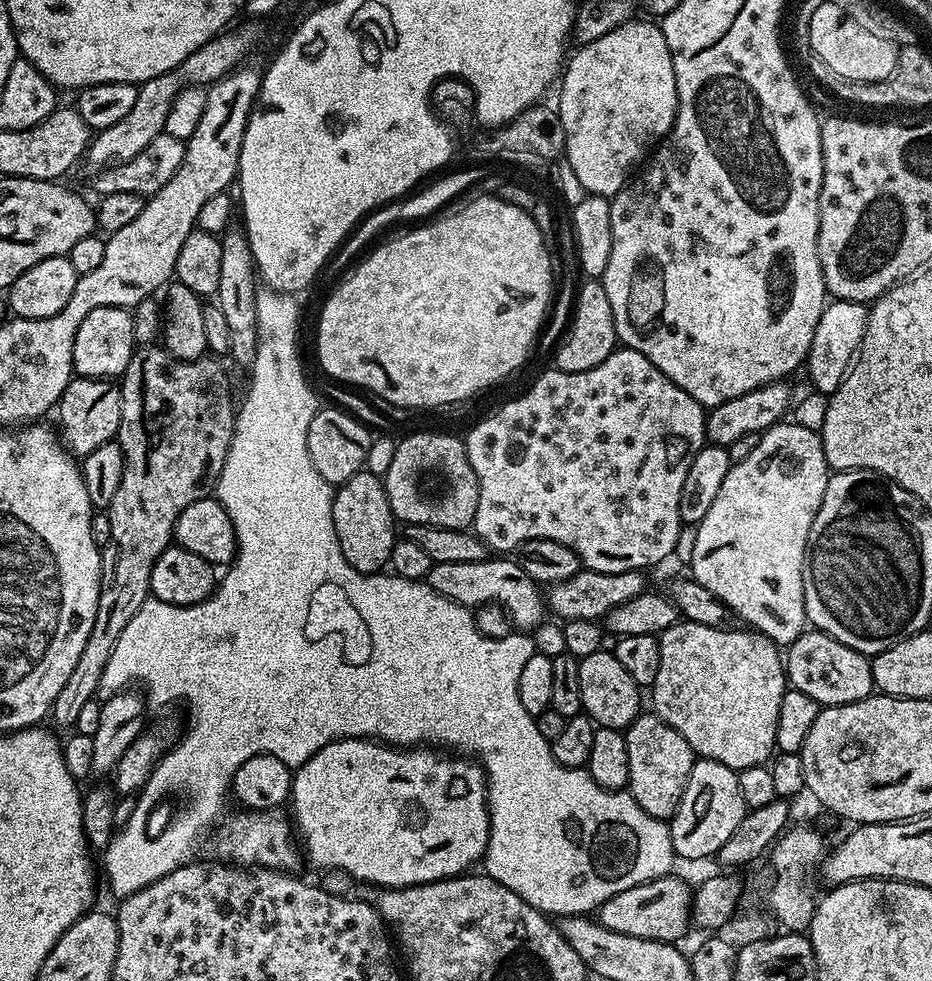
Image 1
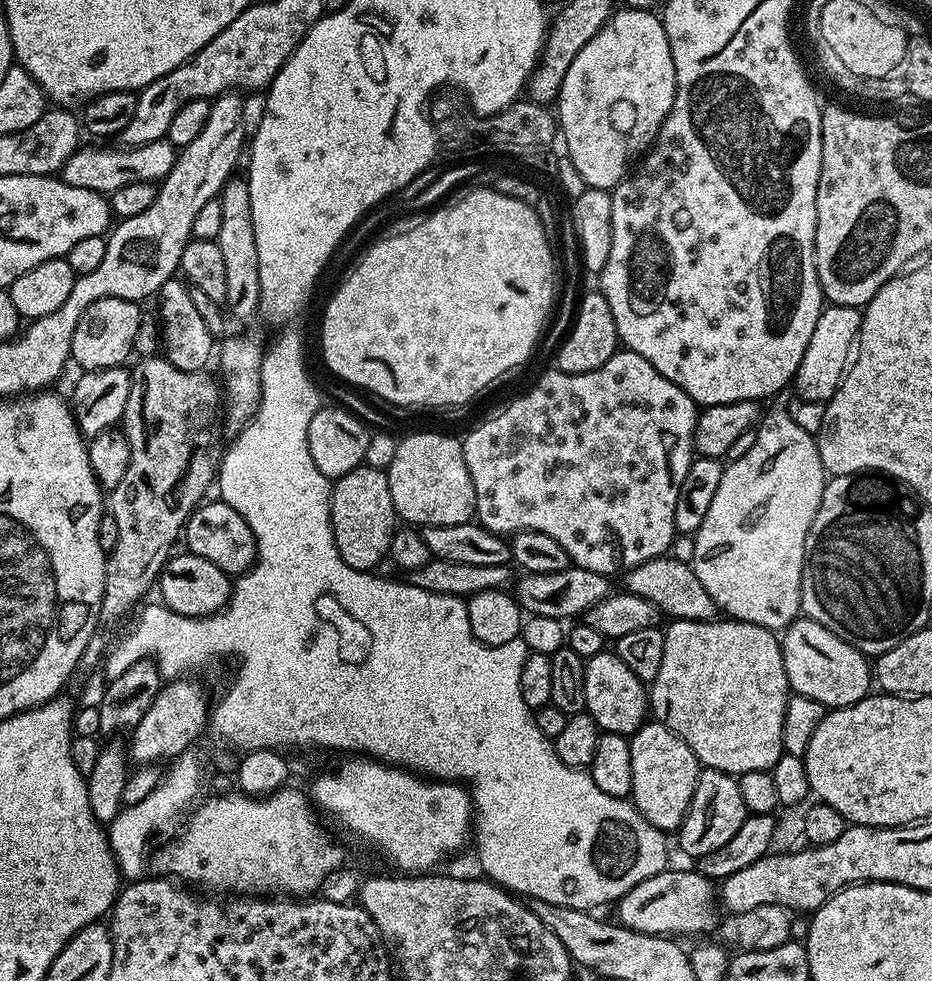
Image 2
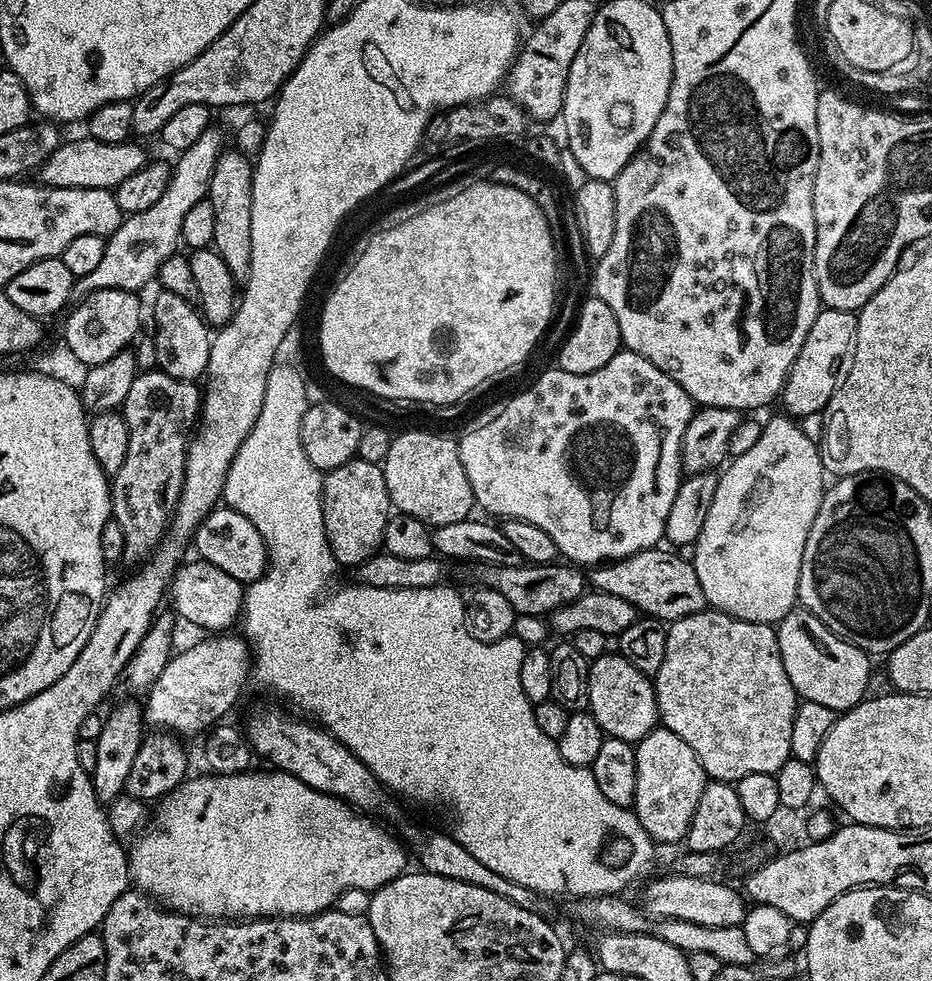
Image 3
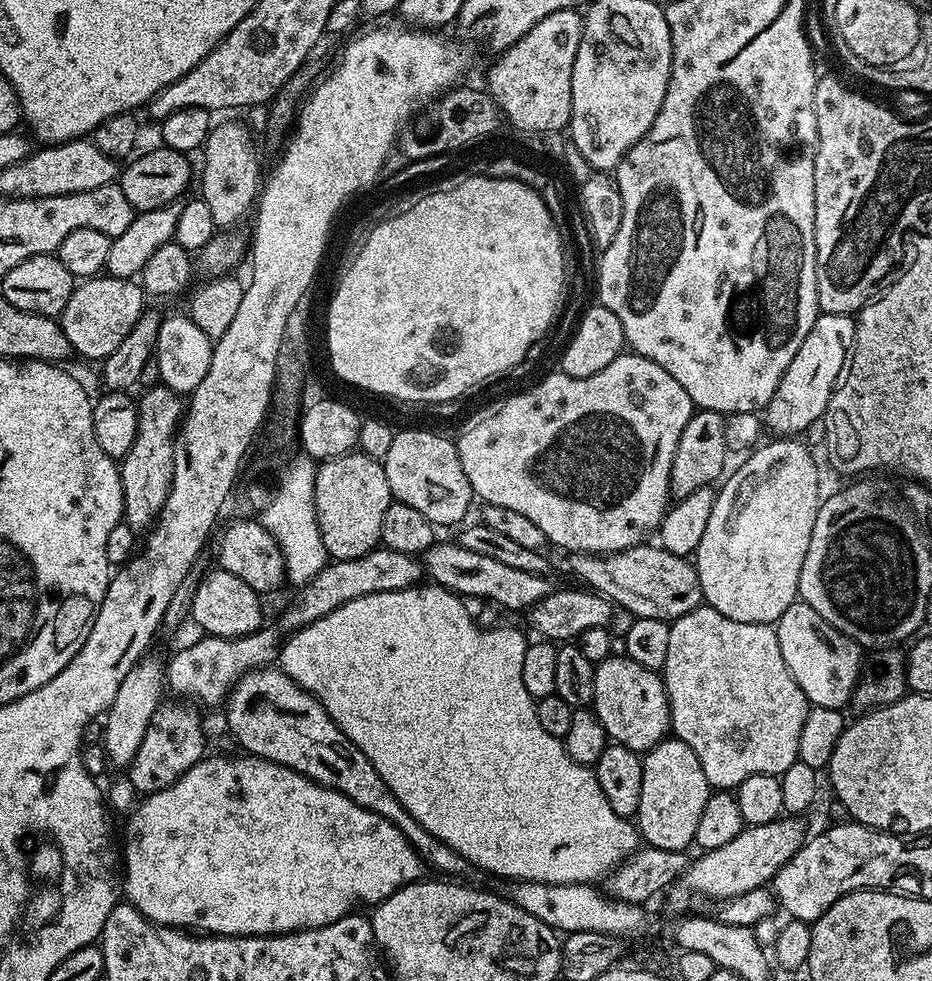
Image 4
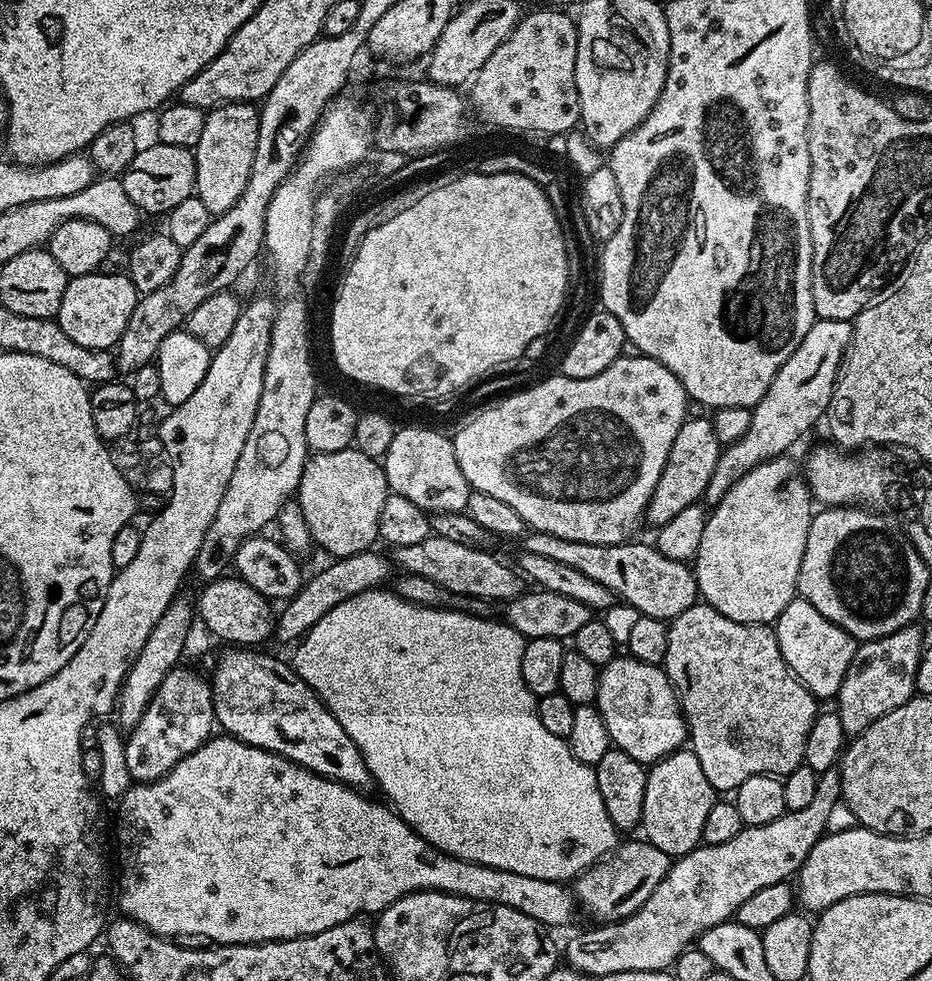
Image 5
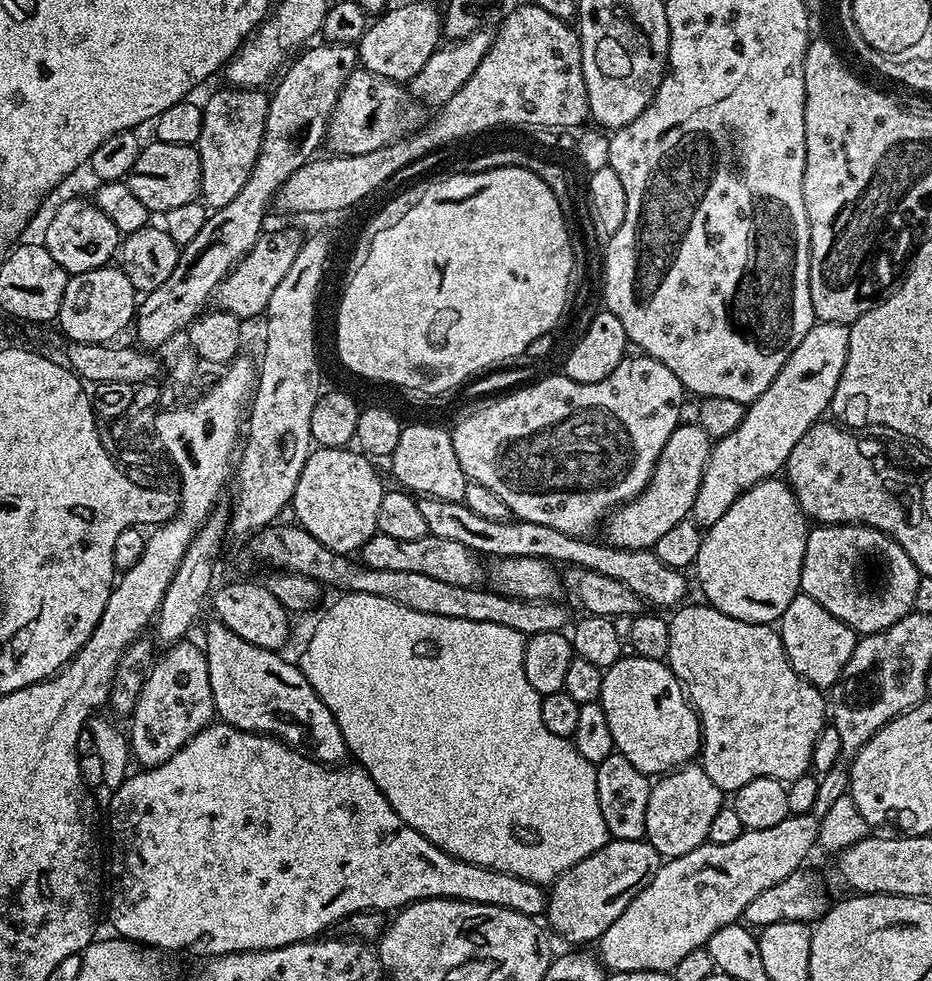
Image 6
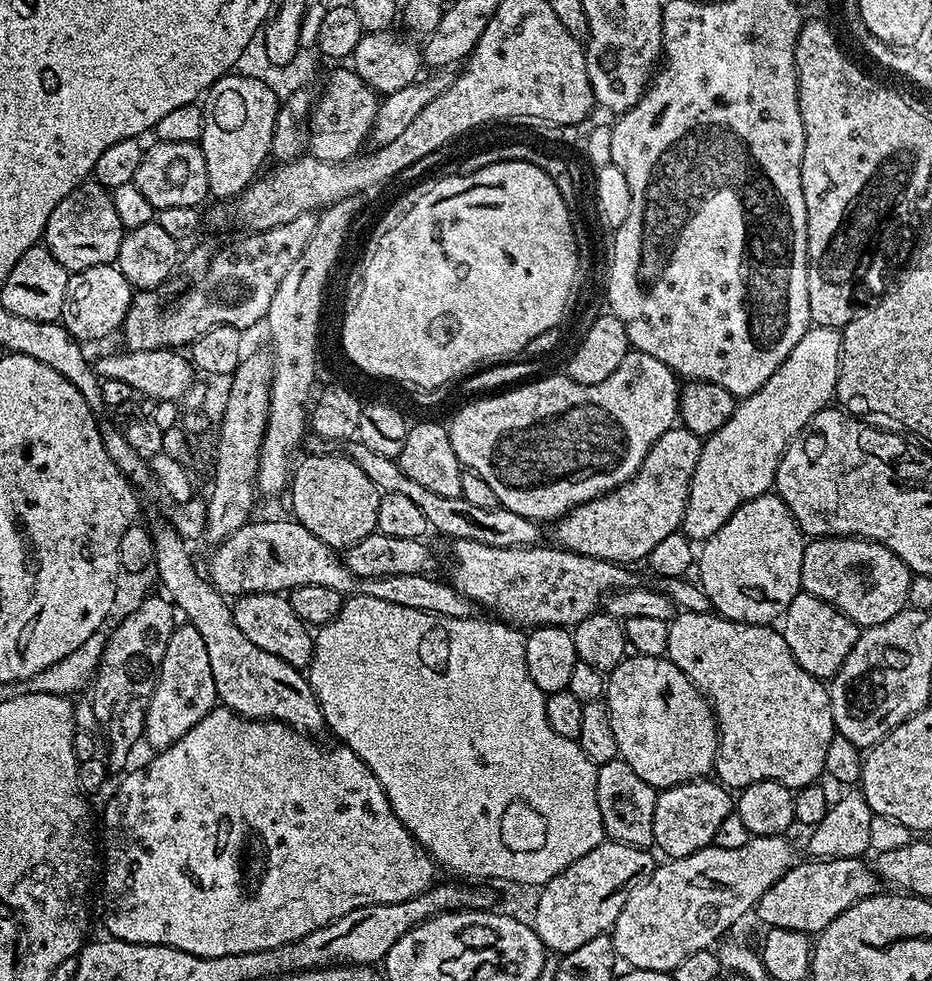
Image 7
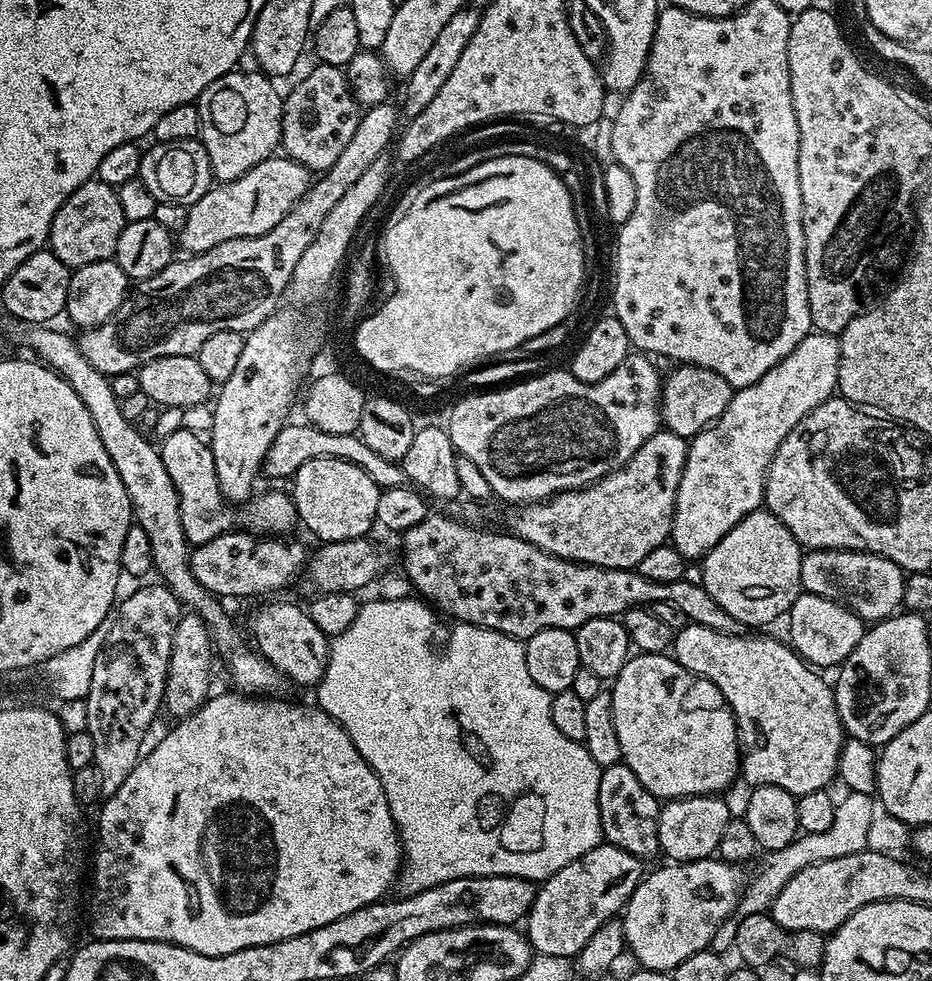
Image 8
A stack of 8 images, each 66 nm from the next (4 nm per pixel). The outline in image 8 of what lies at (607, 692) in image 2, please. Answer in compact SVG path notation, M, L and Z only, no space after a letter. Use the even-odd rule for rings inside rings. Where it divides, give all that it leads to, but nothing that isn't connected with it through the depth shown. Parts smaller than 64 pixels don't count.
M645 652L643 654L629 655L626 666L617 674L615 680L611 681L610 691L612 694L612 705L614 706L614 730L618 730L618 746L622 746L622 762L630 770L634 770L634 778L650 790L661 801L677 800L683 796L711 796L723 793L723 788L728 788L732 784L732 779L737 779L740 771L740 741L736 735L736 719L718 686L706 678L694 675L690 670L686 670L671 655L658 652Z

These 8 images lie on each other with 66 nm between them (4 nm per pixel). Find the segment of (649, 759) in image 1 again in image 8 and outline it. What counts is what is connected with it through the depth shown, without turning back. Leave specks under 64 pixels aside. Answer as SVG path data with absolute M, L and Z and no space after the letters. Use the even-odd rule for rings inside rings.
M720 794L683 796L677 800L661 803L658 818L660 852L668 855L669 861L682 864L691 860L707 860L715 857L718 842L722 842L722 833L726 830L726 822L734 819L734 812L728 809L724 798Z

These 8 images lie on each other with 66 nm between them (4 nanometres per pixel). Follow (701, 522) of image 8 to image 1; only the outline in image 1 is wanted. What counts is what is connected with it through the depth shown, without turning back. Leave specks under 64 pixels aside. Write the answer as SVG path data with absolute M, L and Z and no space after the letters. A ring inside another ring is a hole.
M837 300L825 303L824 312L818 318L818 326L814 330L814 342L810 342L806 369L808 376L812 379L811 387L817 392L831 394L838 390L838 386L843 383L848 375L854 361L860 351L860 343L864 341L864 331L868 325L868 308L858 300Z

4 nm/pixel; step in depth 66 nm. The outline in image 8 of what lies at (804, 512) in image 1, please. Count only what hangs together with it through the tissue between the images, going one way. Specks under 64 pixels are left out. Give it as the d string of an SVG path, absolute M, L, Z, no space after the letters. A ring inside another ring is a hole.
M751 512L703 557L704 589L726 614L738 618L745 626L768 624L788 613L800 596L801 555L794 534L778 522L773 512Z

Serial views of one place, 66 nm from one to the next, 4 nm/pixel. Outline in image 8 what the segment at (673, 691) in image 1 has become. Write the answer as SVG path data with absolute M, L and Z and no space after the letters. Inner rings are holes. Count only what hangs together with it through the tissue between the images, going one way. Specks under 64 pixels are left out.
M685 623L684 627L675 633L671 655L686 670L690 670L694 675L706 678L710 682L714 682L714 686L718 686L718 690L722 690L722 694L726 698L726 702L730 706L730 710L736 719L736 735L740 741L740 771L739 775L744 776L744 780L748 786L757 784L765 784L766 786L782 786L782 790L786 790L794 797L799 798L802 794L810 794L819 788L827 789L831 780L837 779L836 767L838 766L838 758L840 751L844 745L846 735L842 722L839 720L838 708L835 705L835 694L833 685L823 680L821 673L813 668L811 664L805 662L796 649L789 646L783 639L775 640L772 636L748 636L749 634L726 634L718 630L710 630L710 626L702 626L701 624Z

